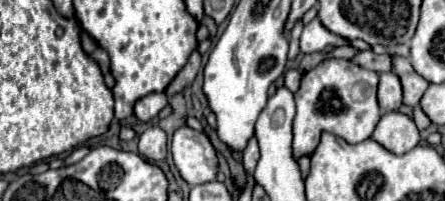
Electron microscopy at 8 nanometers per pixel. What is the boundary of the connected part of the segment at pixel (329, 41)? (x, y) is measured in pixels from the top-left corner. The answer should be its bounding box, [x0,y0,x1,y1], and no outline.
[301,19,347,53]

